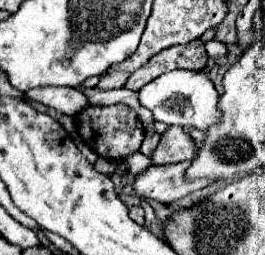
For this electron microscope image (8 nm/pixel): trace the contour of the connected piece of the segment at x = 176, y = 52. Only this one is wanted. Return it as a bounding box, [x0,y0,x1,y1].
[125,39,209,91]

